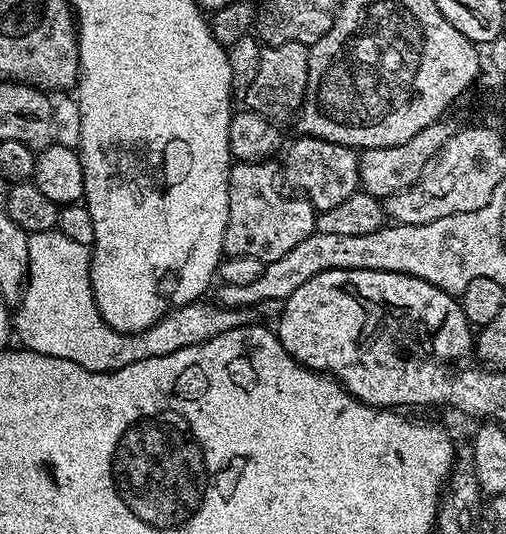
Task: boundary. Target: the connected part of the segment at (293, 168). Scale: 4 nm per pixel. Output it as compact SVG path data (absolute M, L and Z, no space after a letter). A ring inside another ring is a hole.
M299 135L298 141L286 152L286 161L280 164L280 172L291 184L291 189L300 190L309 200L315 213L332 210L339 202L344 202L353 192L359 191L358 158L359 153L348 146L321 140L315 136ZM302 188L302 189L298 189Z

